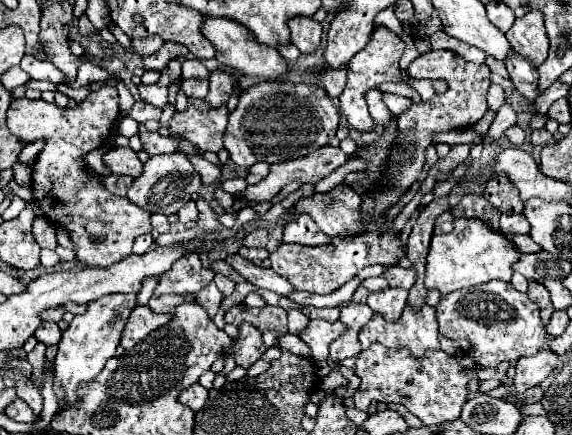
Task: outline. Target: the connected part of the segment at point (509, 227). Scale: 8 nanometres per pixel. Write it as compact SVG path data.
M501 214L501 226L503 234L511 236L511 234L529 234L531 226L527 222L527 218L523 214Z

